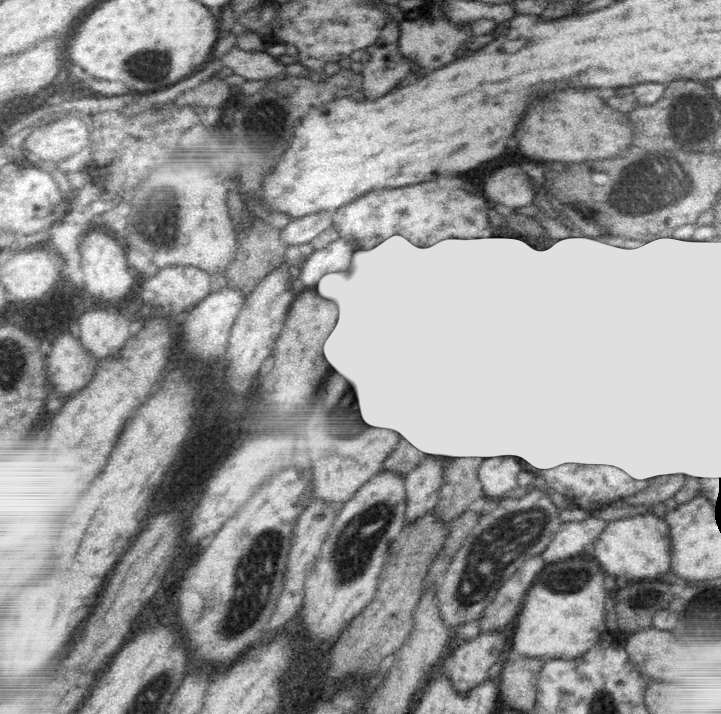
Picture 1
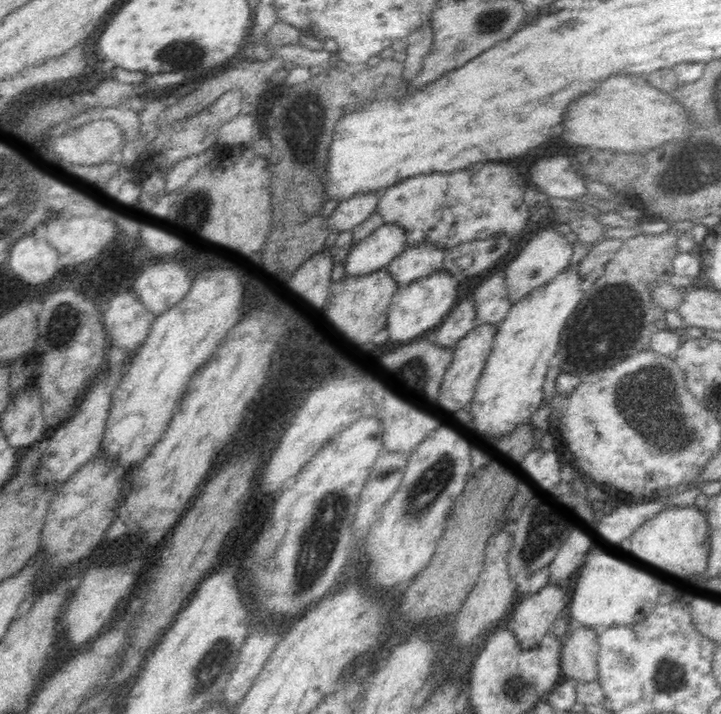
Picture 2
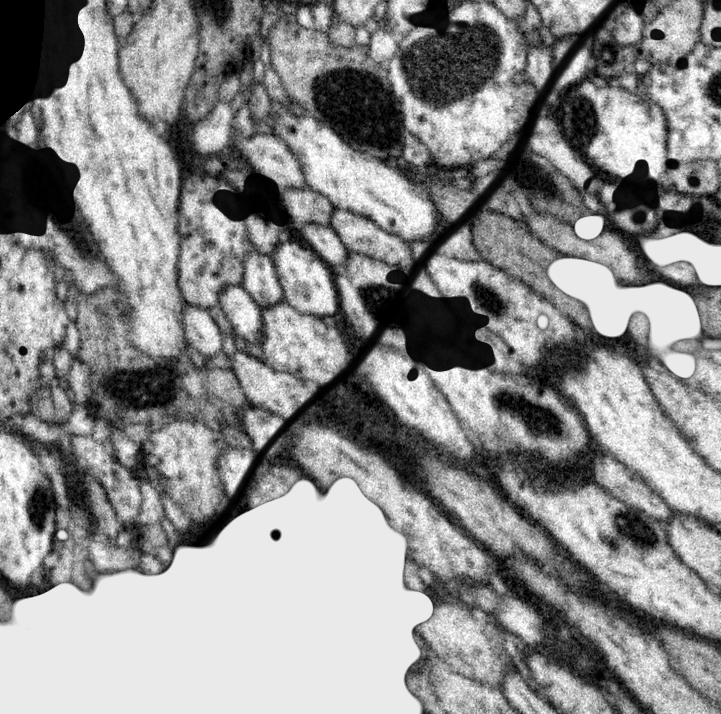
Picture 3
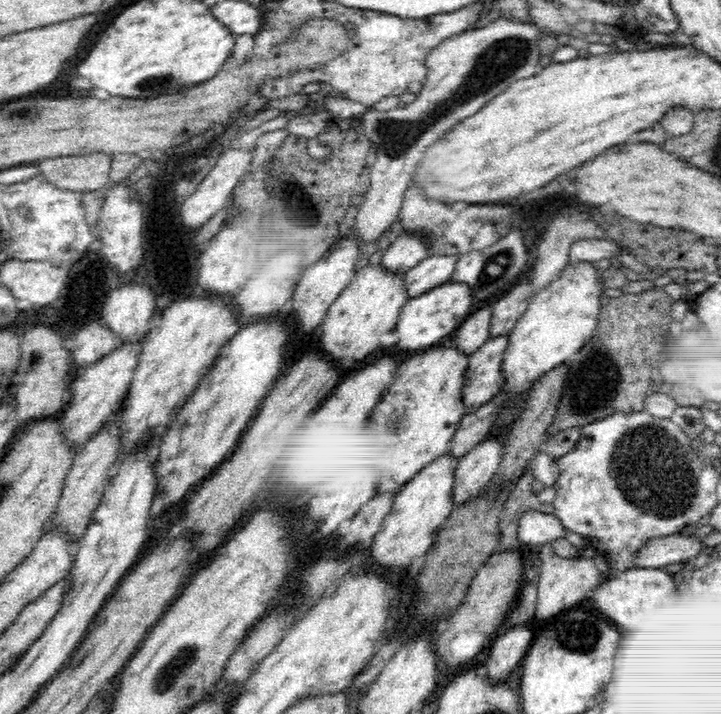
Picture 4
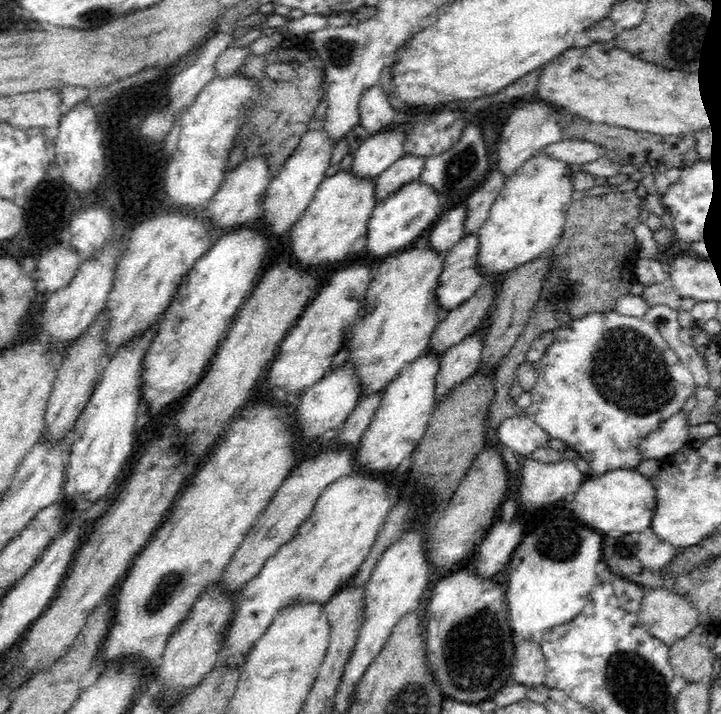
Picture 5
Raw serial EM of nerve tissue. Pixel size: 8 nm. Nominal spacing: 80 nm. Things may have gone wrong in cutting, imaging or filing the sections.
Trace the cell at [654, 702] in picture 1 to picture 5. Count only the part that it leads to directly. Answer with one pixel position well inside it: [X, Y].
[691, 659]

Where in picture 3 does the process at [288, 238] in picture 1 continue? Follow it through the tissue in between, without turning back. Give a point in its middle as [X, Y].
[200, 329]

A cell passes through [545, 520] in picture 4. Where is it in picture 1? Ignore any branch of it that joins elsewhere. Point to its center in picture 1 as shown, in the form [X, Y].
[498, 473]

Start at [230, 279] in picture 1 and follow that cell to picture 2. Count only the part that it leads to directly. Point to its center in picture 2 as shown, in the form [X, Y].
[301, 121]

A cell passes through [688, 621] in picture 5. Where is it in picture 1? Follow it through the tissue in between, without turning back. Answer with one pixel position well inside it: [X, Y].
[658, 654]

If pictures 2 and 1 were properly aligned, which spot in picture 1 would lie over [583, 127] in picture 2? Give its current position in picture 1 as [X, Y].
[543, 142]

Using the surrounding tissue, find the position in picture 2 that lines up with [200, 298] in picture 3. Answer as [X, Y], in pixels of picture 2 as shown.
[396, 194]

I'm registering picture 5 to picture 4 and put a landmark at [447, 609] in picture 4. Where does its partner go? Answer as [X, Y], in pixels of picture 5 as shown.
[428, 520]

